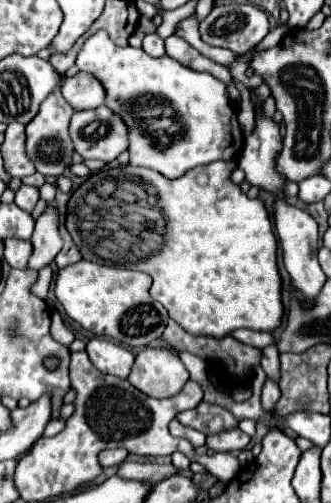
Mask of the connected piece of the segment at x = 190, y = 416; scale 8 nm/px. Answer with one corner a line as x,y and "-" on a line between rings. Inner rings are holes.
202,401
202,405
198,405
196,409
188,409
176,415
176,419
182,425
194,427
206,435
210,433
218,433
222,429
232,429
238,425
238,421
234,419
234,415
218,405
210,405
206,401

